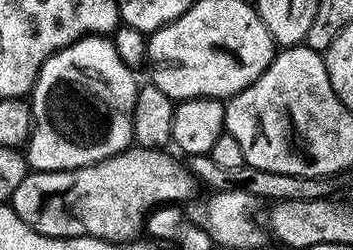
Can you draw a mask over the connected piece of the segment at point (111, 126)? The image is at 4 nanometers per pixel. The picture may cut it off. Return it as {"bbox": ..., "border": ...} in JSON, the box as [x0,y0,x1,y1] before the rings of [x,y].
{"bbox":[25,36,140,171],"border":[[[84,36],[76,40],[68,47],[62,47],[57,53],[53,53],[41,65],[39,76],[34,87],[29,92],[29,102],[31,105],[31,135],[25,144],[25,158],[28,168],[31,171],[72,171],[78,167],[88,167],[94,163],[105,161],[114,155],[120,155],[128,150],[133,143],[133,109],[135,108],[135,98],[139,92],[140,84],[135,83],[136,72],[117,57],[117,49],[110,38],[102,36]]]}

